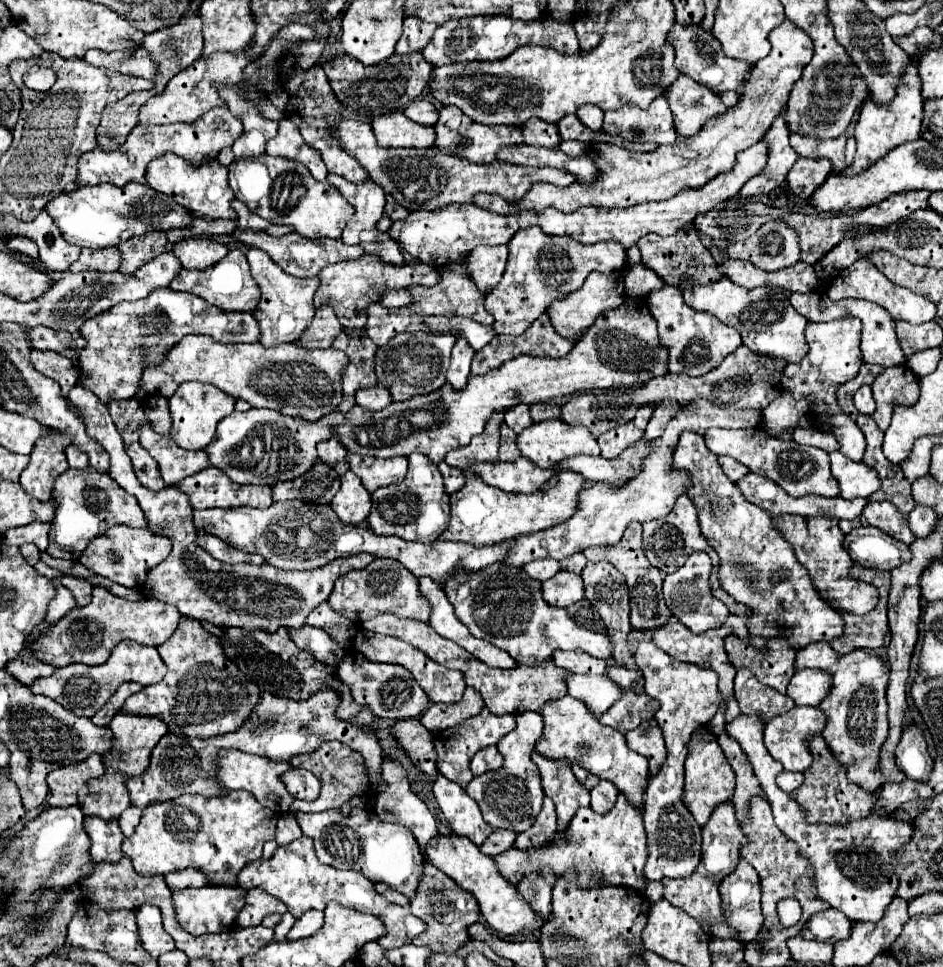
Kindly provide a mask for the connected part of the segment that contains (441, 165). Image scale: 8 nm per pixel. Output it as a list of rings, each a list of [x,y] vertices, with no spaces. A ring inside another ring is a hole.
[[[341,120],[337,128],[333,128],[335,138],[341,146],[351,152],[361,166],[367,170],[369,178],[379,184],[387,194],[403,204],[409,212],[413,210],[437,210],[451,202],[473,202],[473,196],[479,192],[489,192],[515,202],[527,194],[529,186],[535,182],[551,182],[555,186],[569,186],[577,178],[567,170],[557,168],[529,168],[517,166],[501,160],[493,160],[491,164],[475,164],[463,158],[457,158],[449,152],[443,152],[435,146],[431,148],[381,148],[373,136],[373,130],[365,122]]]

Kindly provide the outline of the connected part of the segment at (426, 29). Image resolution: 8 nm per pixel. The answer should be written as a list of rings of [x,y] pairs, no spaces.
[[[407,16],[405,22],[403,22],[403,36],[397,42],[395,52],[409,54],[409,52],[423,50],[429,44],[429,40],[433,38],[435,30],[437,30],[437,24],[423,22],[417,16]]]

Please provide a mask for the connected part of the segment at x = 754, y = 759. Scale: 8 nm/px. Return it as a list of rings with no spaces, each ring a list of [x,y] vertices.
[[[741,714],[739,718],[735,718],[735,722],[727,724],[725,730],[741,744],[743,752],[751,760],[755,776],[771,804],[777,828],[785,836],[789,836],[789,840],[793,840],[799,846],[801,856],[815,866],[817,898],[829,902],[853,922],[879,922],[883,918],[885,908],[895,898],[899,886],[899,876],[893,868],[893,856],[911,840],[913,826],[909,822],[899,822],[891,816],[867,816],[865,820],[855,820],[847,826],[809,824],[805,820],[805,810],[775,784],[775,776],[783,770],[783,766],[779,766],[779,762],[775,762],[769,750],[765,748],[763,726],[759,726],[755,718],[747,718],[745,714]]]

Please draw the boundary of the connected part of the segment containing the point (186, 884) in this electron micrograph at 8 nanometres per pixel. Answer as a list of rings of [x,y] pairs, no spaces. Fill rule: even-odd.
[[[185,868],[185,870],[175,870],[171,874],[165,874],[165,882],[167,882],[167,886],[171,890],[183,890],[183,888],[203,888],[203,886],[209,886],[211,880],[201,870]]]

